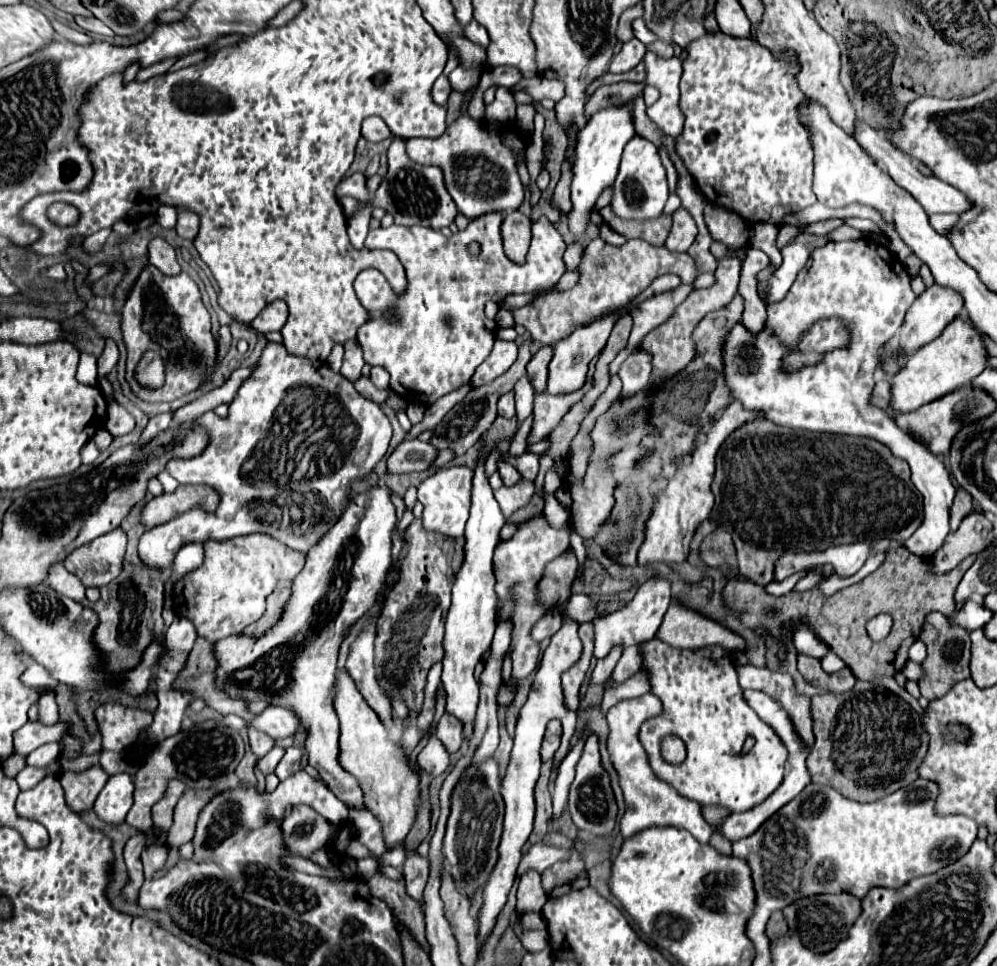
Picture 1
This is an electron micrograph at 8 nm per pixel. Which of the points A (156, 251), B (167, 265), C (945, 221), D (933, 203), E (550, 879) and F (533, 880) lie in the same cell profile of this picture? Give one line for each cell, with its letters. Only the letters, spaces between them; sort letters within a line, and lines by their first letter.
A B
C
D
E
F

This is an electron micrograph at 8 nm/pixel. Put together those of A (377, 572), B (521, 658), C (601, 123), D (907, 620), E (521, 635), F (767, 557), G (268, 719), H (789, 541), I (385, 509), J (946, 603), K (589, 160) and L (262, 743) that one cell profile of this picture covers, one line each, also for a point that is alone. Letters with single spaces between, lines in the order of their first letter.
A I
B E
C K
D J
F H
G
L

